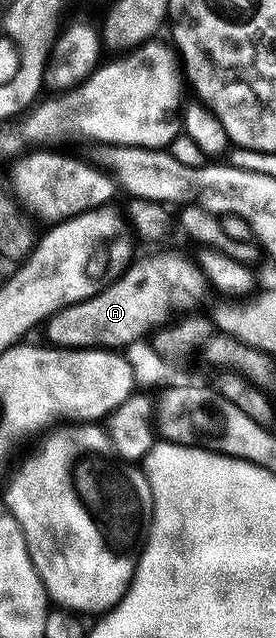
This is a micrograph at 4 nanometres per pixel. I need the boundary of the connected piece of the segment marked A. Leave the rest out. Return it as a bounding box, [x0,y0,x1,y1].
[44,253,207,350]

